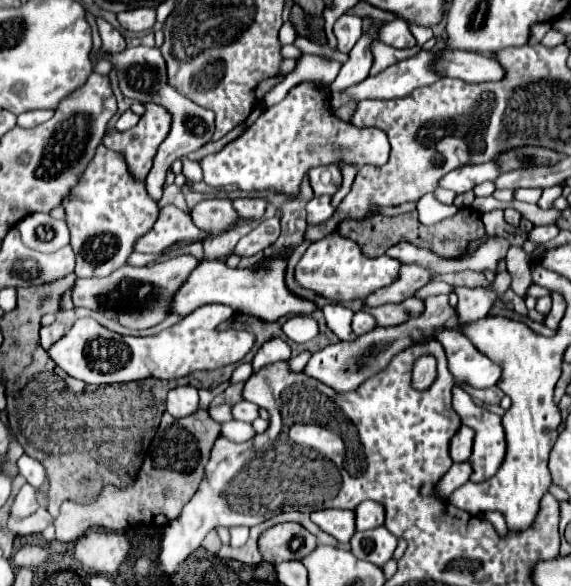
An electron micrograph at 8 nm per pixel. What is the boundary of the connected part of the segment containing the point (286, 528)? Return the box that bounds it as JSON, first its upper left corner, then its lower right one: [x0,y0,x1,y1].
[259,523,317,563]

